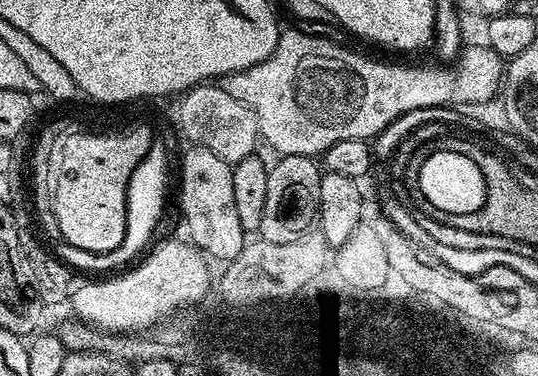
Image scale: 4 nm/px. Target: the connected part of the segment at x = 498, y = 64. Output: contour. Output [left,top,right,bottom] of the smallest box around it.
[221,30,505,157]

